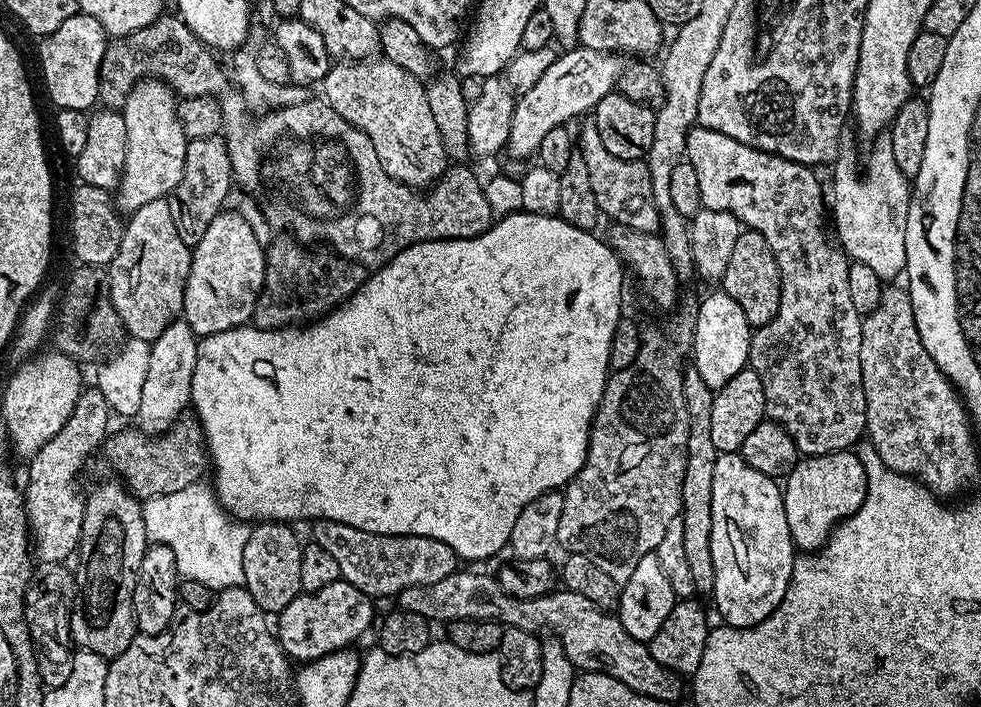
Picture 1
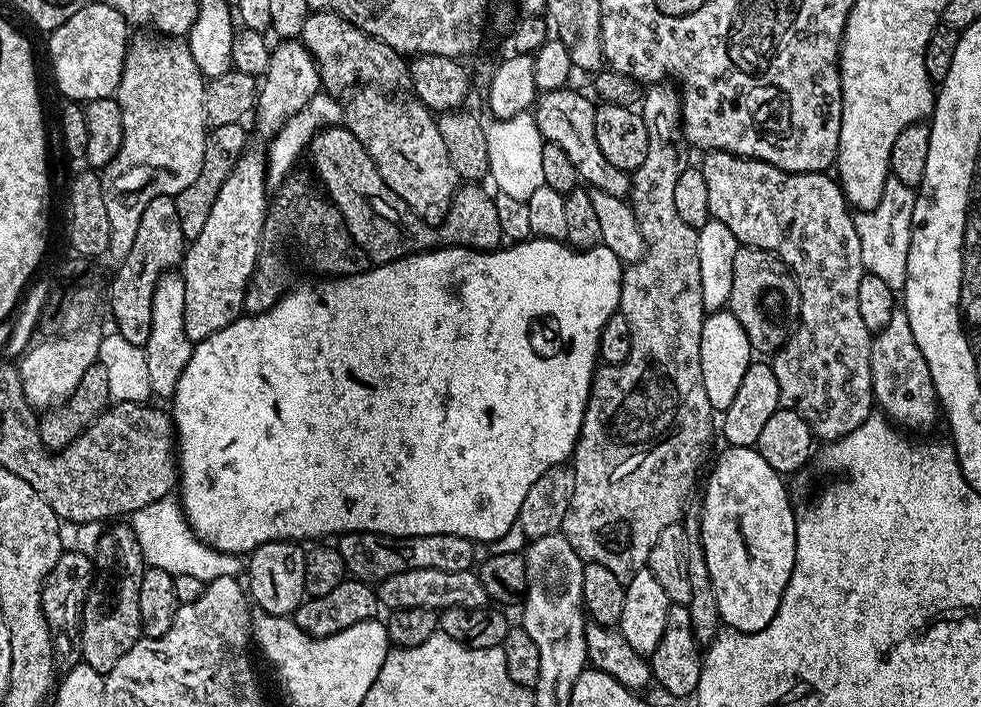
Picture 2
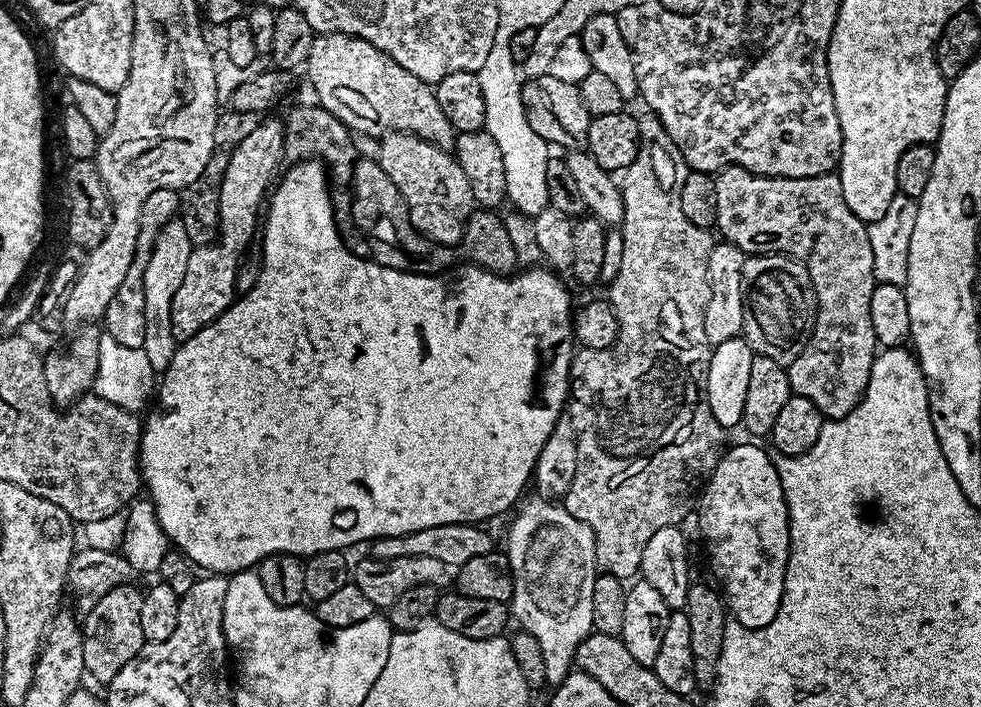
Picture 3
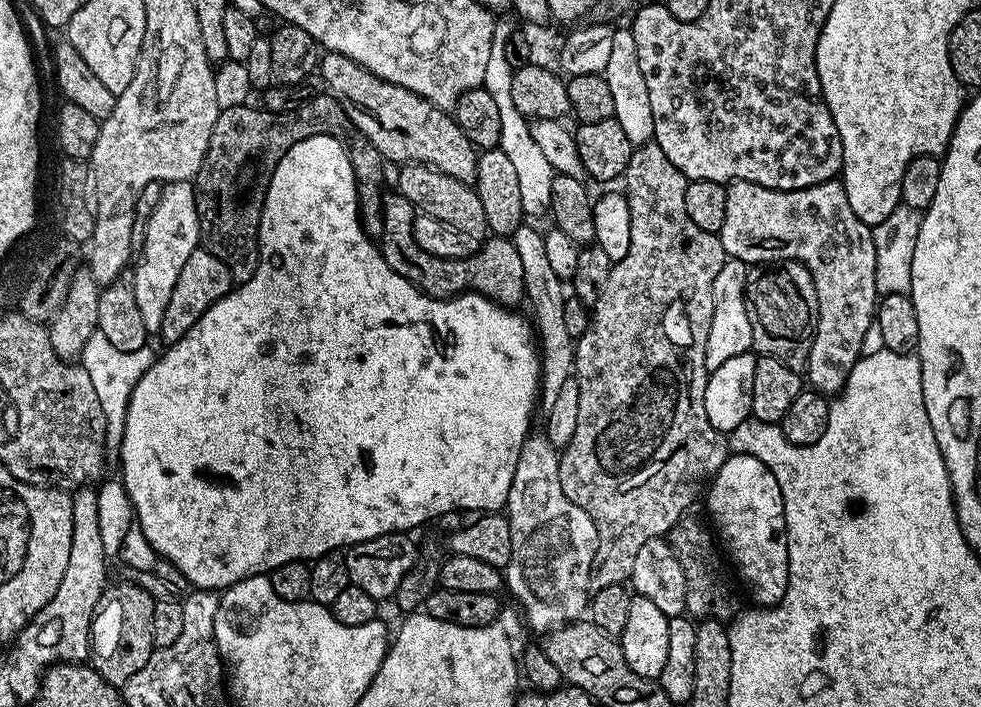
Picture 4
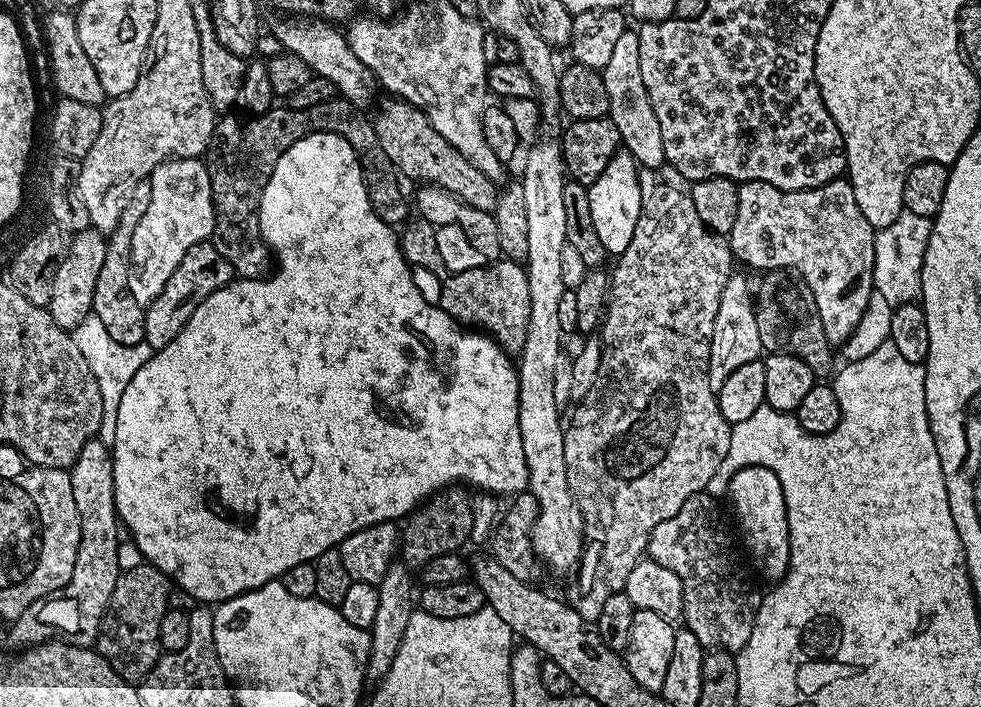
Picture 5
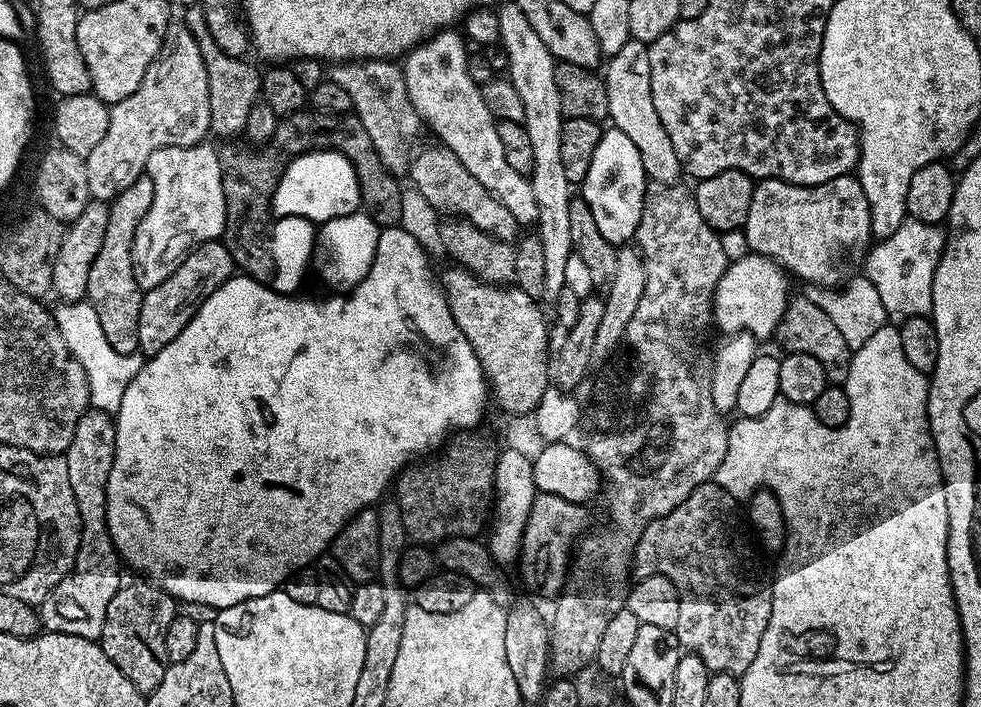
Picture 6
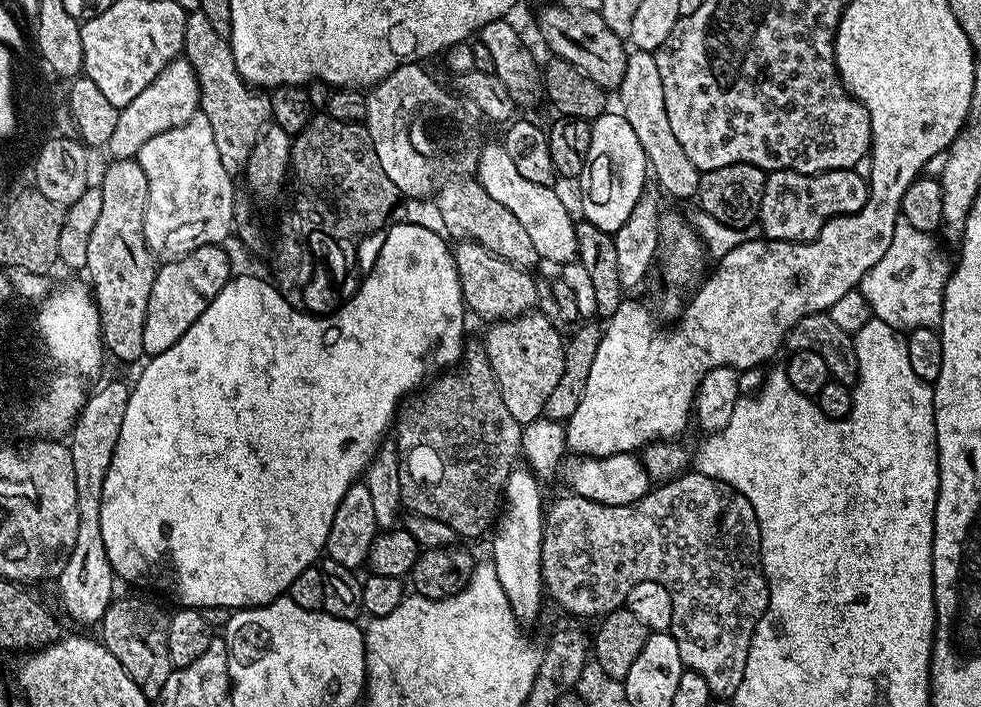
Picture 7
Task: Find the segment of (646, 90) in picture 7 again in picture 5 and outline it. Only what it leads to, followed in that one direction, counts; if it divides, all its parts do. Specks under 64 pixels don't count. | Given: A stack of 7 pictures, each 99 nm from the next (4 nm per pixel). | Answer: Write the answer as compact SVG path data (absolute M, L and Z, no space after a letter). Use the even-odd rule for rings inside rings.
M626 30L622 38L618 38L602 75L606 82L606 94L610 94L608 116L614 126L618 126L621 145L640 168L653 168L665 163L662 129L658 126L654 106L650 106L650 94L646 94L646 86L642 86L642 66L638 66L638 31Z

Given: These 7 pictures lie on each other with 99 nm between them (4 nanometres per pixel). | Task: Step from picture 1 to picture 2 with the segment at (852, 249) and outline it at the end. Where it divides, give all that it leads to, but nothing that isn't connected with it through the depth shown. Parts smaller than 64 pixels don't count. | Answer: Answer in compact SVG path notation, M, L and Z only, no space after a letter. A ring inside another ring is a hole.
M888 179L882 190L882 202L869 212L857 211L854 219L858 230L858 242L862 244L862 262L867 275L882 278L886 286L894 290L903 289L906 282L906 262L910 254L912 237L912 215L916 205L916 192L902 182Z

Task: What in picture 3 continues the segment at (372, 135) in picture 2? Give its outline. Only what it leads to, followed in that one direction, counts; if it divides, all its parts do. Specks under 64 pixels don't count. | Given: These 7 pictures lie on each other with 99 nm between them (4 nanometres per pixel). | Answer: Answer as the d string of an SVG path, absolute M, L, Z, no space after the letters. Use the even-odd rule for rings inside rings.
M409 132L387 133L379 144L380 169L386 174L386 178L390 178L390 182L394 182L394 186L398 186L402 198L409 205L427 202L442 206L461 218L472 215L477 207L474 190L470 190L470 181L466 179L466 173L451 151L431 144L429 140L412 136Z

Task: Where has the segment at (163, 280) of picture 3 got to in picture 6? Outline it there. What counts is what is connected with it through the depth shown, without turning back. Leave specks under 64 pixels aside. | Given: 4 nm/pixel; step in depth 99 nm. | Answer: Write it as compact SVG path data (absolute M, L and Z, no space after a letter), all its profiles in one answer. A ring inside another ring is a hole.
M208 142L154 150L154 154L150 154L148 159L146 174L154 182L154 202L150 202L150 210L146 218L138 222L138 230L134 234L132 247L136 281L142 290L158 286L158 282L170 278L177 264L199 244L205 244L207 240L219 241L224 235L224 223L228 221L226 198L222 194L220 153L215 147L212 149Z

